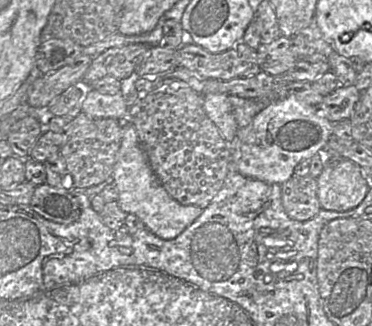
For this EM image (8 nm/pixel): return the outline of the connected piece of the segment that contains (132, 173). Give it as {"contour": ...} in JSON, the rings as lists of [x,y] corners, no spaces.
{"contour":[[[128,120],[123,124],[123,137],[113,170],[118,190],[118,205],[125,213],[136,215],[145,227],[158,237],[171,240],[193,223],[203,209],[196,205],[183,205],[172,198],[152,170],[141,146],[137,131]]]}

